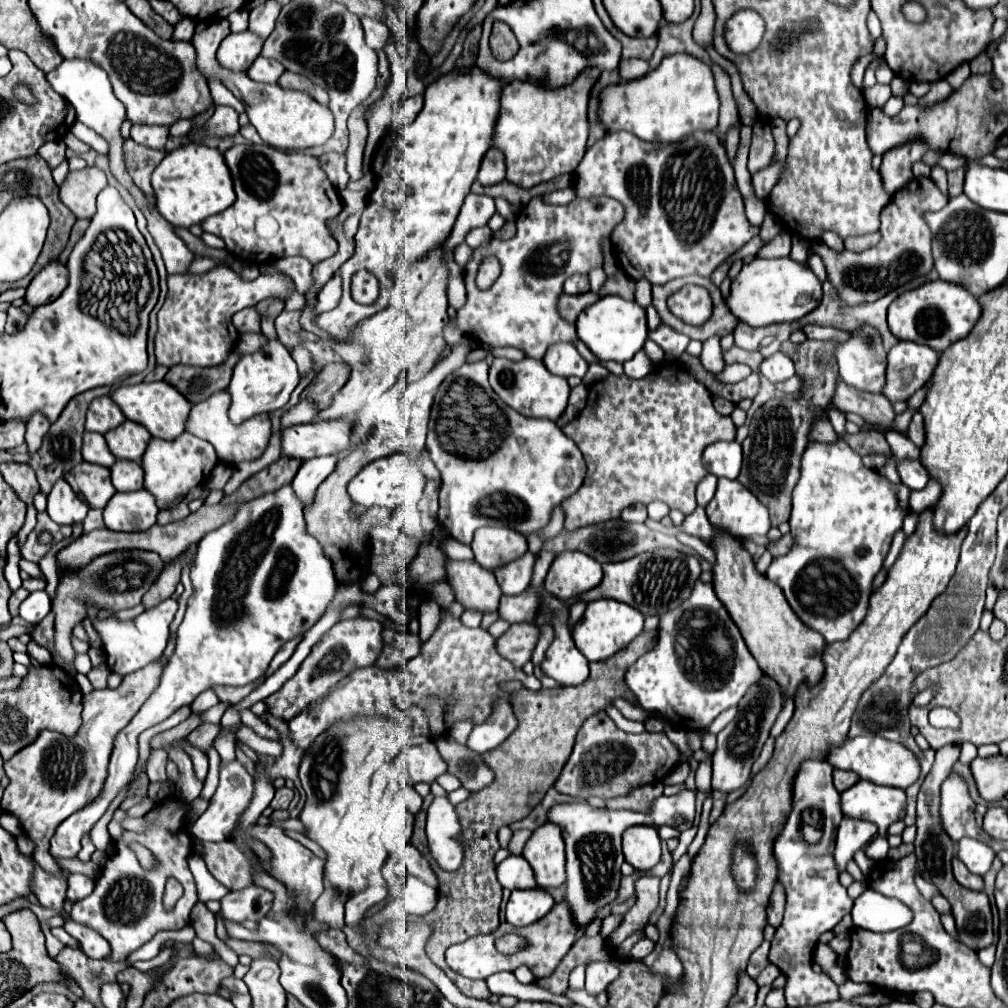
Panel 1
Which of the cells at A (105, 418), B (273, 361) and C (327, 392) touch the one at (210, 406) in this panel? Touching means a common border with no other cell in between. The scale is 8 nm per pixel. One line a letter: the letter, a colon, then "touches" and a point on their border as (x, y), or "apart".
A: apart
B: touches (242, 420)
C: apart

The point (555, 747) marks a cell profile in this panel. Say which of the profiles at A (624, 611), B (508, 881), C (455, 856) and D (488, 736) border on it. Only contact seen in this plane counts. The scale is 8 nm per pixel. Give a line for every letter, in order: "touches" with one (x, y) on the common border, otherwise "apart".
A: touches (622, 648)
B: touches (497, 877)
C: touches (458, 841)
D: touches (511, 733)

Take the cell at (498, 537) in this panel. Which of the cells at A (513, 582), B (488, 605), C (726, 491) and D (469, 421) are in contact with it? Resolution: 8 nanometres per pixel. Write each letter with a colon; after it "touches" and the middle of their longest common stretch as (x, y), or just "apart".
A: touches (511, 561)
B: touches (483, 566)
C: apart
D: touches (497, 526)

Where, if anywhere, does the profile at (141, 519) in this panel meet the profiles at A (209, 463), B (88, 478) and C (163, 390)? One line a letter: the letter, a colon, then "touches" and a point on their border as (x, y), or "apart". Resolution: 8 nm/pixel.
A: touches (153, 496)
B: touches (108, 500)
C: apart

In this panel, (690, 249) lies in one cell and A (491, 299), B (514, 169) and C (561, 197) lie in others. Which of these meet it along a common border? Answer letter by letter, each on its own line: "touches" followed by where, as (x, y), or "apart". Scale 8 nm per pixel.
A: touches (611, 198)
B: touches (579, 161)
C: touches (574, 191)

